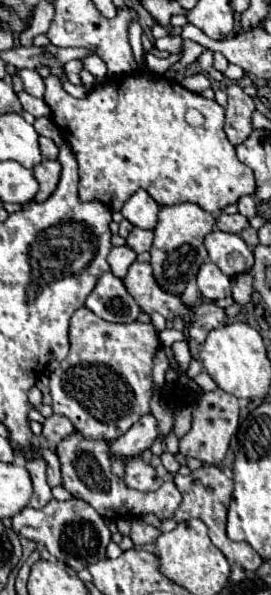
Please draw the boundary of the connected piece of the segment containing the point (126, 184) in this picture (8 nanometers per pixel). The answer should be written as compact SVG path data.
M135 70L123 76L107 78L105 82L93 86L85 98L69 96L57 76L47 76L43 78L43 82L43 100L51 108L51 120L59 128L63 140L73 148L73 154L79 164L81 202L97 200L105 204L111 212L119 212L123 204L139 188L143 188L159 206L193 202L199 204L205 212L217 214L227 204L237 204L241 196L255 192L255 180L251 170L237 160L235 146L225 136L225 108L221 108L215 100L207 100L183 88L181 84L173 82L173 78L155 74L151 70Z

